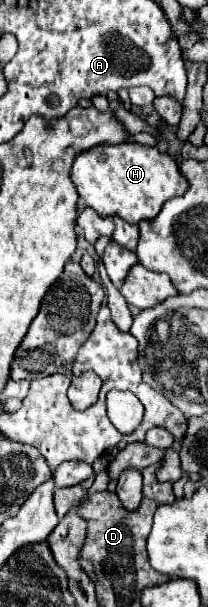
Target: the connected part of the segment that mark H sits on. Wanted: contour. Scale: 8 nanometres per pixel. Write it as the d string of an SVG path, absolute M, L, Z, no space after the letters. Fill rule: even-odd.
M134 141L98 145L92 151L88 149L80 153L72 165L72 183L80 199L100 217L118 215L128 223L154 219L168 199L188 191L186 177L178 171L176 161L168 153L160 153L156 147L146 147Z

